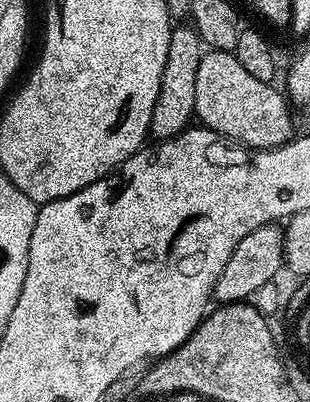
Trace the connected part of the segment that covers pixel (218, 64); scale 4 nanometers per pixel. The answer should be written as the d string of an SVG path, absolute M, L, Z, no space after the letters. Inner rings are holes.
M226 49L205 52L198 63L198 76L194 82L195 120L203 128L221 133L228 140L235 141L237 145L244 145L247 149L273 149L285 145L294 136L291 113L293 110L287 96L281 90L279 93L276 87L275 84L262 79L254 79L254 75L250 75L250 71L246 71L246 67L238 63L235 52Z

